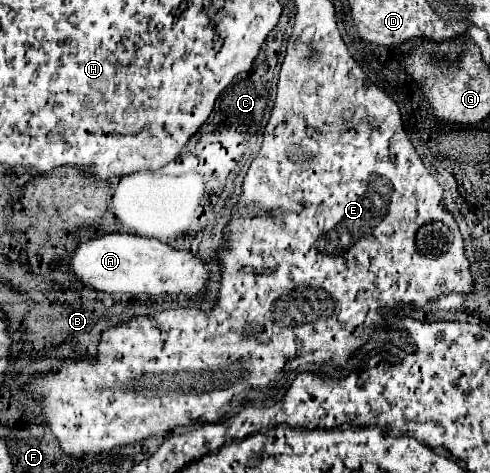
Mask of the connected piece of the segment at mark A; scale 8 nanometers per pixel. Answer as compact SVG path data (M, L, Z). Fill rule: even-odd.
M111 232L79 242L79 246L71 252L69 272L85 286L107 294L147 292L155 296L183 294L187 298L203 294L205 282L209 278L207 266L199 256L185 250L173 250L171 246L153 238L127 232Z

